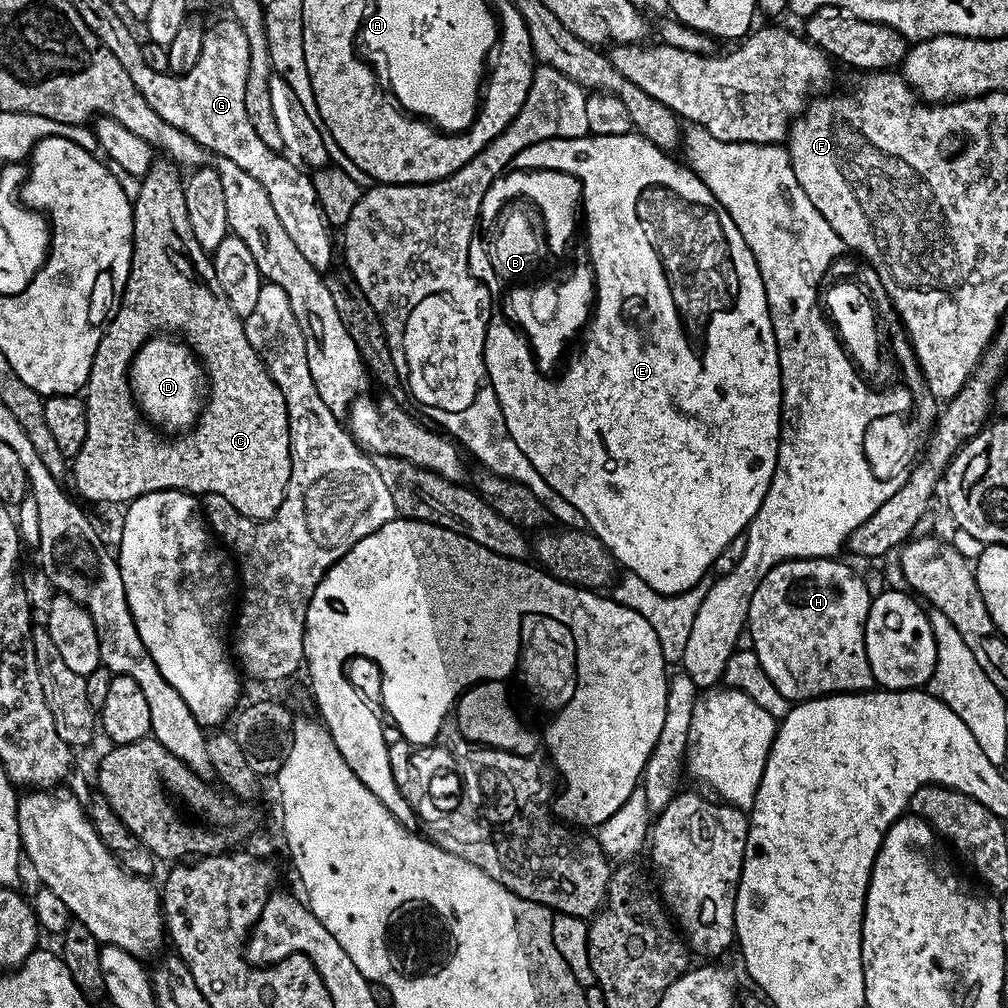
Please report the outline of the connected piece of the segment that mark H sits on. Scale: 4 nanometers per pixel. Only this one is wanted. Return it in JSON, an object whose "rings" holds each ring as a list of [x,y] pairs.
{"rings":[[[809,558],[806,560],[783,560],[754,590],[754,598],[750,598],[750,614],[746,625],[747,639],[752,639],[750,648],[756,652],[758,662],[766,677],[770,678],[778,693],[786,697],[788,701],[799,702],[801,700],[814,700],[817,696],[835,696],[838,692],[867,692],[876,684],[874,674],[870,670],[870,662],[866,658],[866,646],[864,645],[864,623],[868,617],[868,606],[870,603],[870,591],[864,585],[864,580],[848,564],[843,564],[840,558]]]}

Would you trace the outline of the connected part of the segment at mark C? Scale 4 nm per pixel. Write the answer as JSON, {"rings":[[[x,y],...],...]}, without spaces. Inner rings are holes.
{"rings":[[[156,158],[153,159],[152,165],[148,167],[148,173],[139,181],[140,189],[137,190],[136,196],[134,192],[134,199],[132,200],[132,265],[130,266],[130,274],[126,278],[126,282],[124,283],[124,291],[119,293],[118,296],[118,303],[108,321],[107,324],[104,325],[104,333],[102,334],[102,338],[98,342],[98,350],[94,350],[94,362],[90,366],[90,374],[88,375],[88,383],[86,387],[83,389],[82,392],[82,399],[84,402],[84,409],[86,410],[86,438],[82,442],[82,450],[78,450],[78,454],[74,457],[71,457],[70,460],[70,476],[72,472],[72,484],[76,487],[75,495],[79,497],[81,501],[89,500],[92,504],[120,504],[119,506],[127,506],[132,503],[132,501],[137,500],[138,498],[142,498],[142,494],[150,494],[151,492],[190,492],[193,496],[197,498],[207,498],[210,496],[221,496],[222,498],[226,498],[226,502],[228,503],[229,509],[233,513],[236,512],[240,516],[244,516],[243,519],[245,521],[250,520],[271,520],[273,514],[278,510],[278,506],[282,504],[284,501],[284,495],[286,494],[286,486],[290,480],[290,470],[292,469],[292,455],[290,454],[290,442],[289,442],[289,434],[288,434],[288,411],[286,410],[286,404],[284,399],[282,398],[282,390],[278,390],[278,386],[274,382],[272,375],[266,370],[266,366],[264,365],[264,357],[260,355],[259,351],[250,346],[250,340],[246,338],[246,330],[244,329],[244,320],[238,314],[234,314],[234,306],[230,306],[230,302],[226,302],[226,294],[222,294],[222,286],[218,286],[218,278],[214,274],[214,266],[212,265],[209,253],[204,251],[204,248],[198,244],[196,238],[194,238],[194,233],[190,230],[190,221],[189,215],[186,212],[186,194],[184,193],[184,185],[185,181],[180,178],[181,169],[177,167],[177,165],[173,164],[171,160],[167,158]],[[162,332],[181,332],[182,335],[188,339],[186,342],[187,347],[191,349],[193,353],[198,357],[199,363],[203,365],[203,369],[206,373],[206,403],[203,405],[202,409],[200,410],[199,416],[195,420],[194,425],[191,426],[190,430],[185,431],[183,434],[177,435],[175,438],[168,439],[165,438],[148,420],[142,418],[141,411],[137,407],[136,402],[133,400],[133,394],[131,390],[131,386],[129,384],[129,368],[131,366],[131,362],[135,357],[136,352],[143,344],[155,337],[157,334],[163,334]]]}

